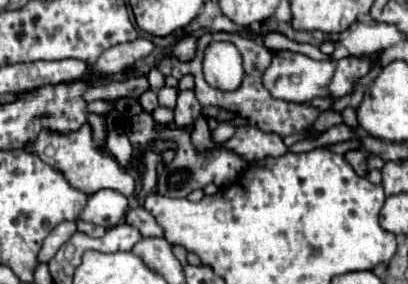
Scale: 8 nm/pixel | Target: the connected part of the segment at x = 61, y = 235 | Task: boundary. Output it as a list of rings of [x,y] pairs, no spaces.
[[[62,222],[62,224],[58,224],[58,226],[48,234],[48,238],[44,240],[42,250],[40,250],[40,254],[38,254],[38,260],[40,260],[40,262],[48,262],[48,260],[58,252],[58,248],[60,248],[74,232],[76,232],[76,224],[74,224],[74,222]]]

